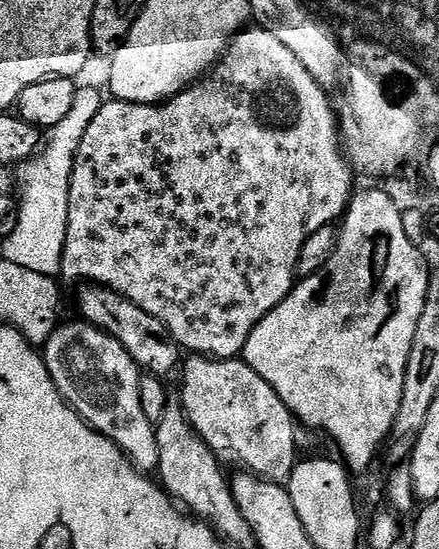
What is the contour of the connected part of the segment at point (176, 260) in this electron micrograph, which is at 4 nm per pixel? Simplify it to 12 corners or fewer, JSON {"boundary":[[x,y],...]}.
{"boundary":[[269,31],[104,100],[61,277],[238,358],[353,196]]}

